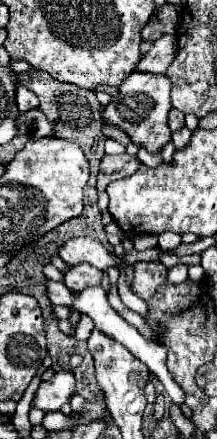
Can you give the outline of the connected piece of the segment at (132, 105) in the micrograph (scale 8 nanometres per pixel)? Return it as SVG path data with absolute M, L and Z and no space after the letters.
M134 71L124 79L124 83L120 85L120 93L112 97L112 103L108 103L108 107L104 109L102 119L124 129L130 135L132 143L144 145L150 153L156 153L170 139L170 127L166 123L168 111L172 109L170 87L172 83L168 83L168 75Z

